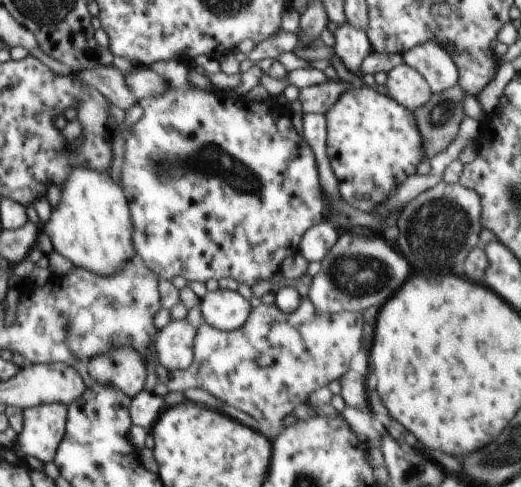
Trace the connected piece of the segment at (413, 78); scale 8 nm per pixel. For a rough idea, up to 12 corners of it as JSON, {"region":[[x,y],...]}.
{"region":[[406,64],[391,69],[381,89],[411,112],[433,94]]}

